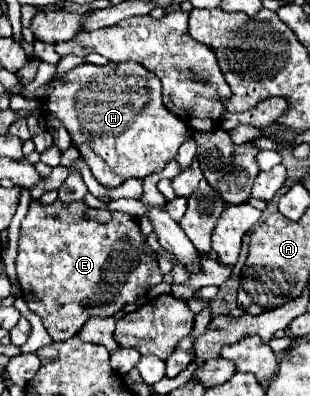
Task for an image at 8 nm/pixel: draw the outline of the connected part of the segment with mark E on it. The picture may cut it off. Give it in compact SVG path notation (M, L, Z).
M59 199L51 205L31 201L29 213L21 223L17 277L23 299L27 301L29 309L41 317L53 341L63 341L77 335L89 317L115 315L125 303L137 301L147 293L147 289L159 285L163 279L157 259L147 255L143 249L143 237L137 219L121 211L93 209L83 201L63 203Z

